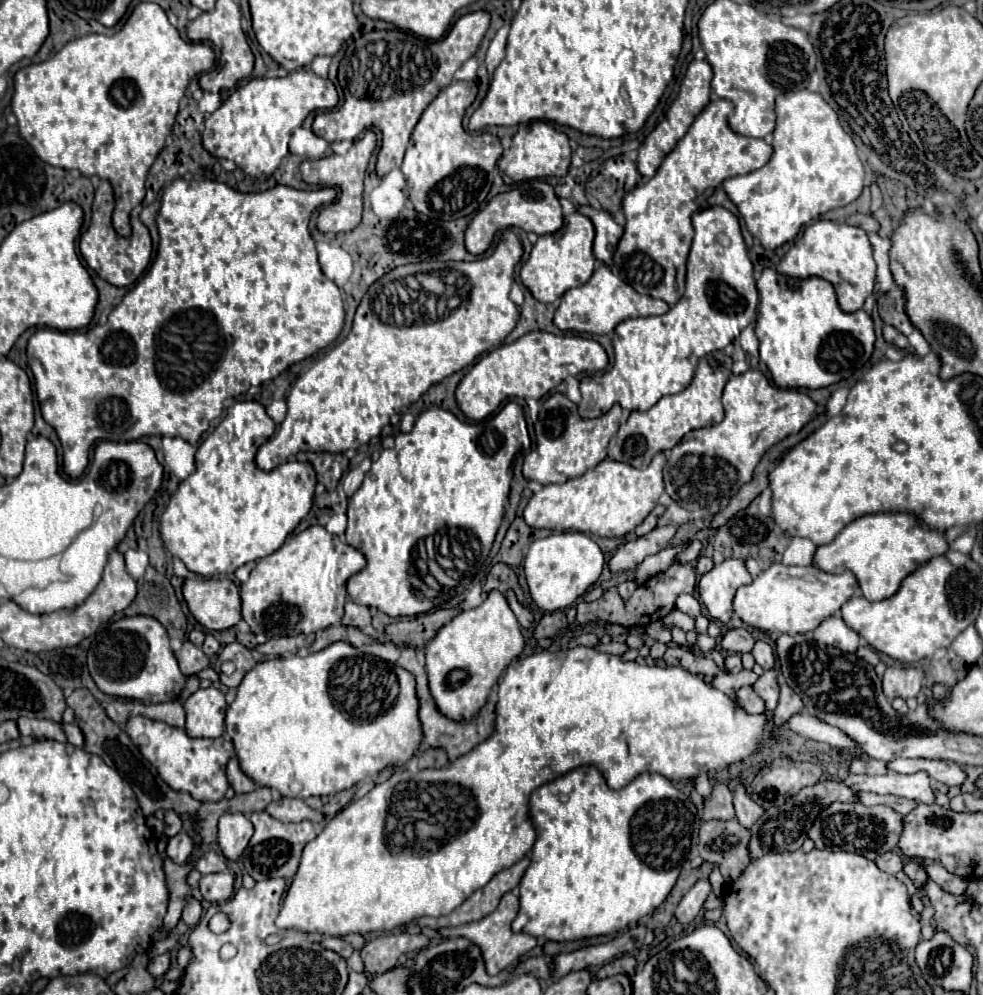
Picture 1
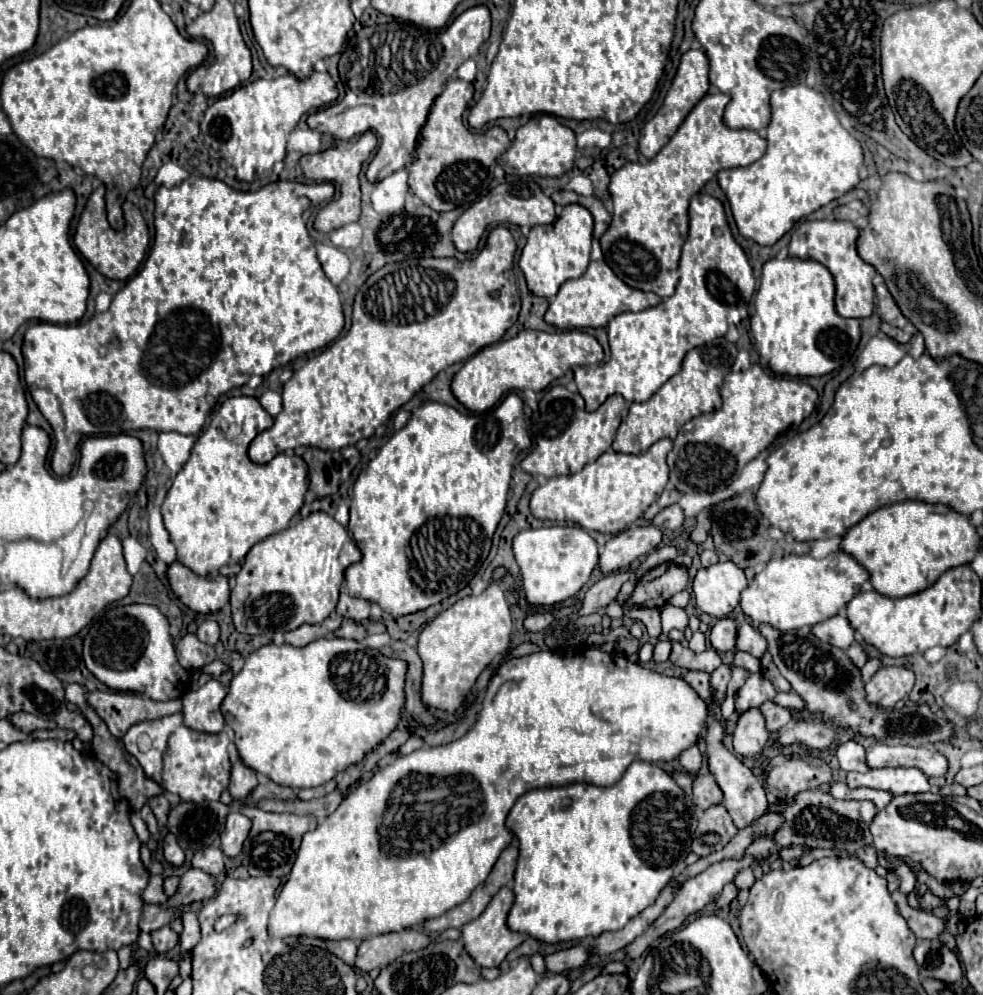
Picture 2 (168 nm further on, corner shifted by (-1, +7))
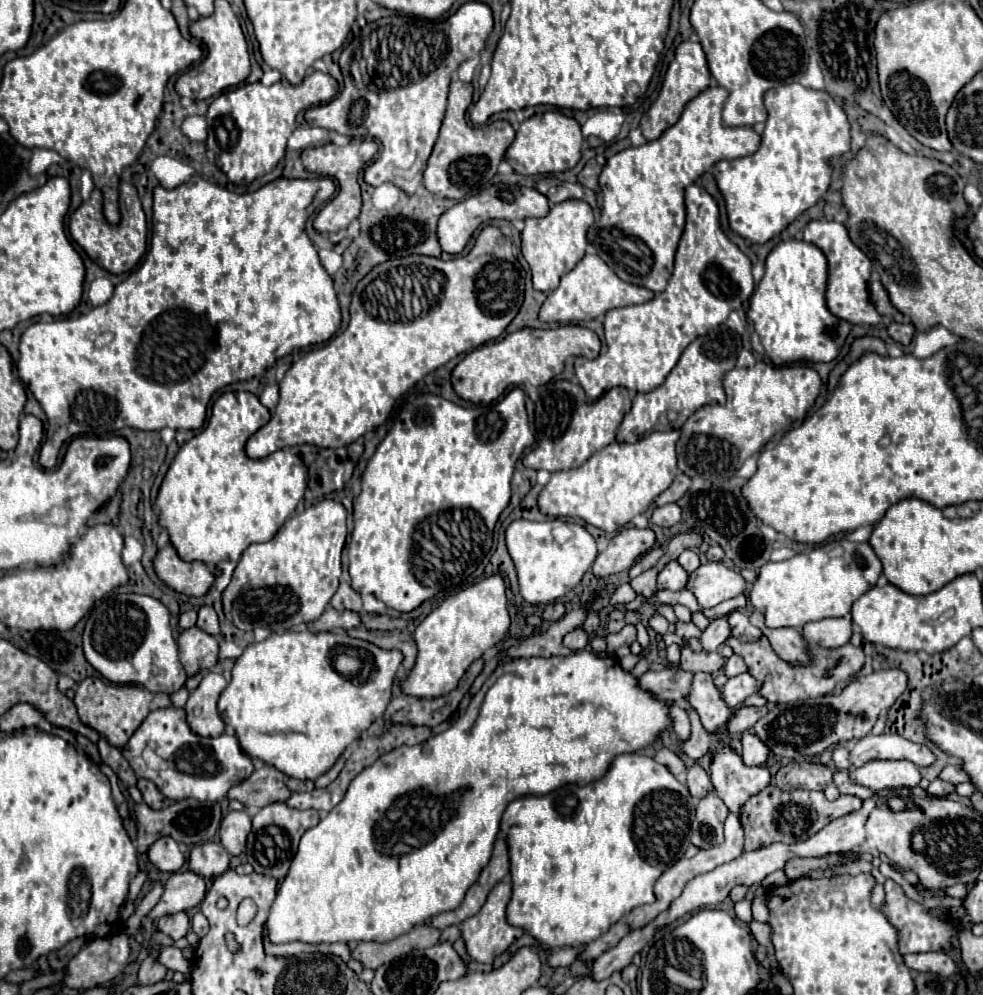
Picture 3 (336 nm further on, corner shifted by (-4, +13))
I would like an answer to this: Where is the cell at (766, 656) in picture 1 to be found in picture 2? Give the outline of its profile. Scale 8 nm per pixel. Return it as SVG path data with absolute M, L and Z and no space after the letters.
M745 622L745 624L739 624L739 628L737 628L735 650L743 650L755 658L761 658L763 652L767 650L767 640L759 634L757 628L753 628L751 624Z

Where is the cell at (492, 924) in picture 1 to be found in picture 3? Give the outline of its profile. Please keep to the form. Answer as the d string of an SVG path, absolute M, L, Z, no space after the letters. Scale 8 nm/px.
M502 880L498 882L492 892L488 894L488 900L486 904L480 908L480 912L468 920L462 922L462 938L466 942L466 950L468 954L472 956L472 960L476 962L486 962L490 964L496 956L500 956L502 952L508 950L508 946L520 938L524 934L522 928L516 928L512 924L508 924L506 920L506 906L510 902L510 896L512 896L512 884L508 880Z

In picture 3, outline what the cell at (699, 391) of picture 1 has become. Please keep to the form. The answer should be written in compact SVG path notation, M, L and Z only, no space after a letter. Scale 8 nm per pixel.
M718 326L708 334L696 338L682 352L678 364L672 368L664 384L660 384L652 392L636 394L630 412L624 416L620 424L616 440L634 444L658 430L680 430L688 416L692 416L698 408L706 404L724 404L726 394L722 388L722 378L728 370L734 368L740 350L742 350L740 336L736 332L730 332L726 326Z

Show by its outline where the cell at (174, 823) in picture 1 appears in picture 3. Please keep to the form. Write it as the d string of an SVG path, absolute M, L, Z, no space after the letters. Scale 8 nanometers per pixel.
M142 778L142 780L138 780L138 788L140 788L142 796L144 796L144 802L146 802L150 808L160 810L160 808L164 806L164 796L160 794L160 790L156 788L154 782Z

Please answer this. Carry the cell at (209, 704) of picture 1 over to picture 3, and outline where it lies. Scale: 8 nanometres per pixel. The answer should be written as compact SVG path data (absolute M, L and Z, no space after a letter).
M206 672L196 690L192 690L186 702L186 716L190 722L190 730L200 736L220 736L224 732L224 720L216 708L222 690L226 688L226 680L222 674Z

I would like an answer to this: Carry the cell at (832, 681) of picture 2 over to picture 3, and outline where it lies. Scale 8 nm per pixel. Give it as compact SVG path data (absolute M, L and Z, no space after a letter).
M758 610L752 612L750 622L762 630L762 634L770 640L774 652L786 660L792 666L808 666L812 662L812 650L806 638L802 636L802 630L798 628L766 628L764 624L764 614Z

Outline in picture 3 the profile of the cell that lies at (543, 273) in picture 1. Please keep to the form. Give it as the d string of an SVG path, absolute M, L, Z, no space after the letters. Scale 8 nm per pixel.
M566 200L554 204L550 214L544 218L526 218L526 228L522 230L522 254L530 264L536 290L546 294L556 290L560 276L568 274L584 258L588 248L586 232L592 224L594 214L584 200Z

